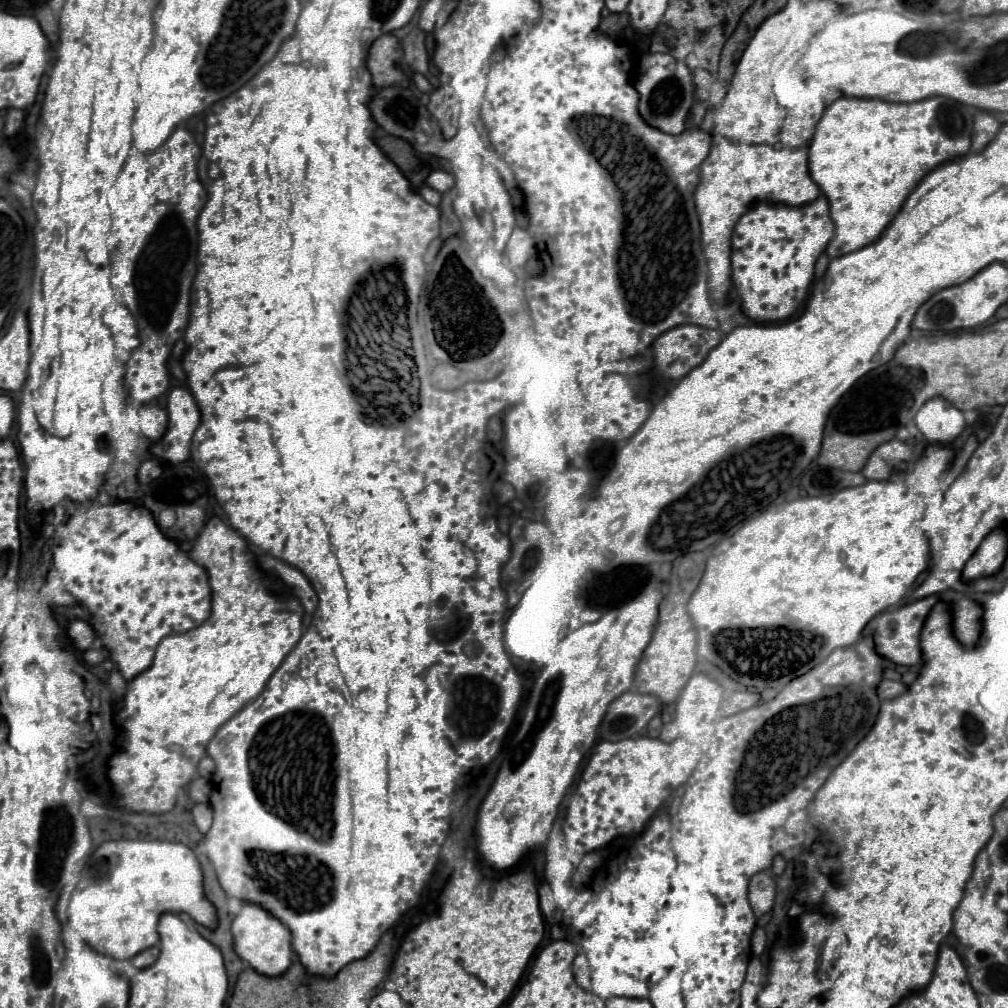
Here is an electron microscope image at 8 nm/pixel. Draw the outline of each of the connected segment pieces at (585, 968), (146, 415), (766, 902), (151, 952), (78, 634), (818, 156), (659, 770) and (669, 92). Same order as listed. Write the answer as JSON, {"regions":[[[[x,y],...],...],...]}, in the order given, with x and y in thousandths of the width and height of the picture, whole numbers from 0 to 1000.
{"regions":[[[[574,939],[574,945],[567,955],[567,961],[569,961],[569,969],[571,969],[571,975],[579,979],[579,983],[587,985],[587,967],[585,967],[585,955],[581,951],[581,947],[577,945],[577,941]]],[[[145,400],[139,404],[139,424],[141,424],[141,430],[151,436],[151,438],[157,438],[163,428],[165,428],[165,422],[167,422],[167,410],[153,402],[153,400]]],[[[760,864],[750,866],[744,874],[744,886],[742,888],[744,888],[744,900],[746,900],[750,911],[762,906],[766,896],[768,896],[768,888],[770,888],[770,878],[768,878],[766,870]]],[[[149,939],[149,941],[141,943],[141,945],[137,945],[135,949],[131,949],[131,957],[135,961],[145,961],[157,951],[157,947],[159,947],[159,941],[157,939]]],[[[77,614],[77,616],[71,616],[69,622],[67,622],[67,630],[69,634],[73,636],[73,642],[79,644],[79,642],[91,642],[91,638],[95,636],[95,626],[89,618]]],[[[833,96],[821,104],[802,148],[804,176],[821,195],[829,225],[819,253],[835,255],[869,239],[921,170],[962,150],[962,134],[962,106],[938,96],[907,102]]],[[[647,731],[617,733],[615,737],[595,735],[573,775],[569,789],[563,795],[560,811],[560,828],[563,840],[573,846],[589,844],[609,830],[631,830],[639,824],[643,813],[667,783],[681,777],[694,755],[694,743],[685,747],[681,733],[659,737]]],[[[649,53],[647,61],[643,61],[643,64],[637,66],[637,78],[631,80],[631,90],[635,94],[633,110],[641,124],[655,128],[663,134],[675,134],[681,128],[681,114],[687,106],[688,96],[687,72],[683,70],[681,63],[657,53]]]]}

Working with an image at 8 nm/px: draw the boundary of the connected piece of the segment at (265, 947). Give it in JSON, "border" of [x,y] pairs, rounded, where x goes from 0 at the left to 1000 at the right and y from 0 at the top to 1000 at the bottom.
{"border":[[[240,896],[238,908],[230,916],[230,928],[232,928],[232,943],[234,947],[244,953],[254,965],[264,969],[278,969],[282,967],[290,955],[292,945],[288,939],[288,926],[274,910],[266,908],[260,900],[254,900],[252,896]]]}

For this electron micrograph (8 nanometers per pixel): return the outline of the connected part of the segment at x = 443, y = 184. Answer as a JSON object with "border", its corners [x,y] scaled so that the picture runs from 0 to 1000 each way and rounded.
{"border":[[[429,170],[423,176],[421,184],[431,188],[431,189],[435,189],[435,191],[440,191],[440,189],[444,189],[450,184],[450,176],[446,172],[442,172],[442,170]]]}

